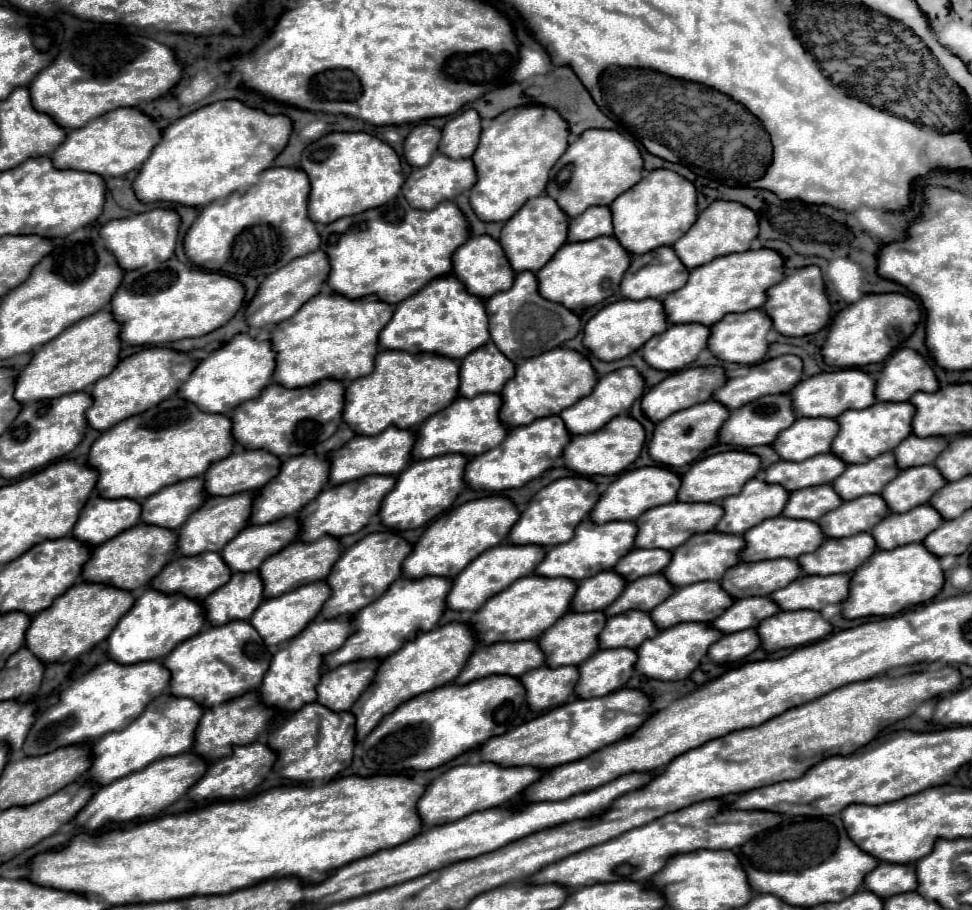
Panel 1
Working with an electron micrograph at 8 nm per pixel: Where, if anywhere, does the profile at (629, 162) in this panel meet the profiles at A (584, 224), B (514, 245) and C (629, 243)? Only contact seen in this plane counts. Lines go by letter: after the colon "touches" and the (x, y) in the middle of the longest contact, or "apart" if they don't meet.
A: touches (588, 208)
B: touches (558, 204)
C: touches (627, 189)

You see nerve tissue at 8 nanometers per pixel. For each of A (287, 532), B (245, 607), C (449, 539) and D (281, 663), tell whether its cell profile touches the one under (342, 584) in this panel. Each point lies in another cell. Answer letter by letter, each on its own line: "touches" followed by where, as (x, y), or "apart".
A: apart
B: apart
C: touches (403, 559)
D: touches (334, 617)

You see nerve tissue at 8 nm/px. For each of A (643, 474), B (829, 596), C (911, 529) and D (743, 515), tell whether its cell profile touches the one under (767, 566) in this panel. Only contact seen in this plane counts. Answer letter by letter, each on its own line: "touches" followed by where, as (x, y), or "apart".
A: apart
B: touches (787, 585)
C: apart
D: apart

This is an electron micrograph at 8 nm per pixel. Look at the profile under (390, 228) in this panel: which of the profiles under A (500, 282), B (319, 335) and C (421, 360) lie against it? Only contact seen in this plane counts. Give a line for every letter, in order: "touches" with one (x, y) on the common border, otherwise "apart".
A: touches (456, 249)
B: touches (360, 297)
C: apart

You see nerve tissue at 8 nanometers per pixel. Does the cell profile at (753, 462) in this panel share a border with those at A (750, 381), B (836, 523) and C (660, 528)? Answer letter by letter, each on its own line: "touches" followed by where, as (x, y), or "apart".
A: apart
B: apart
C: touches (697, 502)

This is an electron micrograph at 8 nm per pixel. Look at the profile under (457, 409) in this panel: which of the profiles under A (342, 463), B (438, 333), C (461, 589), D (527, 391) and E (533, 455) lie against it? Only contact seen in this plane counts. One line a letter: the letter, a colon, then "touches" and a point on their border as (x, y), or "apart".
A: touches (413, 445)
B: apart
C: apart
D: touches (498, 412)
E: touches (493, 447)

